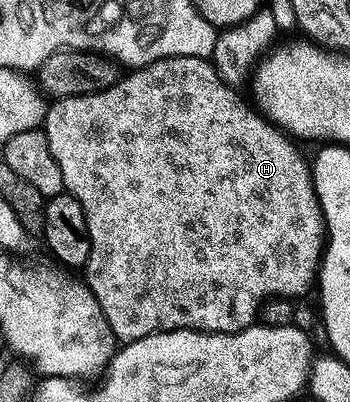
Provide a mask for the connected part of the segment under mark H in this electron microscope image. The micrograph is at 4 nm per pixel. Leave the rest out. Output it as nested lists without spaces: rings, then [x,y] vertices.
[[[174,56],[173,58],[160,58],[156,62],[150,62],[146,66],[133,69],[125,73],[119,82],[115,82],[110,88],[99,90],[93,94],[80,94],[77,98],[58,98],[47,107],[42,127],[46,140],[50,144],[50,152],[62,168],[62,180],[67,193],[73,194],[82,204],[82,212],[86,212],[86,228],[90,236],[90,256],[86,267],[86,285],[92,289],[92,295],[98,300],[98,304],[104,313],[104,319],[108,321],[108,326],[112,334],[116,337],[117,343],[127,344],[134,340],[142,340],[151,334],[159,334],[161,330],[198,330],[210,334],[237,334],[239,330],[245,330],[248,326],[257,321],[262,310],[262,303],[265,300],[296,300],[299,294],[304,294],[308,289],[313,289],[320,272],[320,259],[324,257],[324,243],[326,241],[326,231],[324,229],[324,214],[318,204],[316,189],[312,183],[312,168],[309,159],[300,155],[300,150],[295,141],[285,134],[279,126],[273,126],[267,117],[258,113],[255,109],[248,110],[243,100],[236,95],[237,91],[228,83],[223,82],[216,67],[211,61],[198,56]]]

